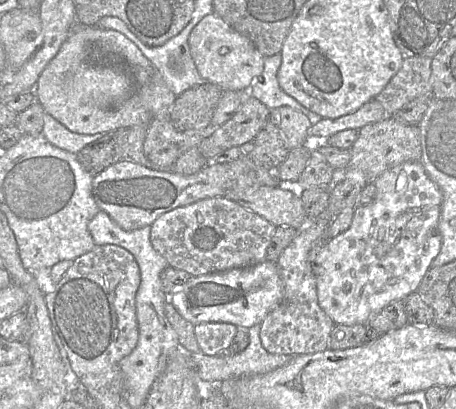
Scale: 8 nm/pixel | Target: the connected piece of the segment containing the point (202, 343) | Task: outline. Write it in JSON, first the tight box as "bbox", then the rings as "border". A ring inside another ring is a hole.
{"bbox":[194,322,238,355],"border":[[[210,322],[200,323],[194,326],[195,336],[200,350],[207,355],[217,355],[222,349],[230,346],[238,327],[230,323]]]}

